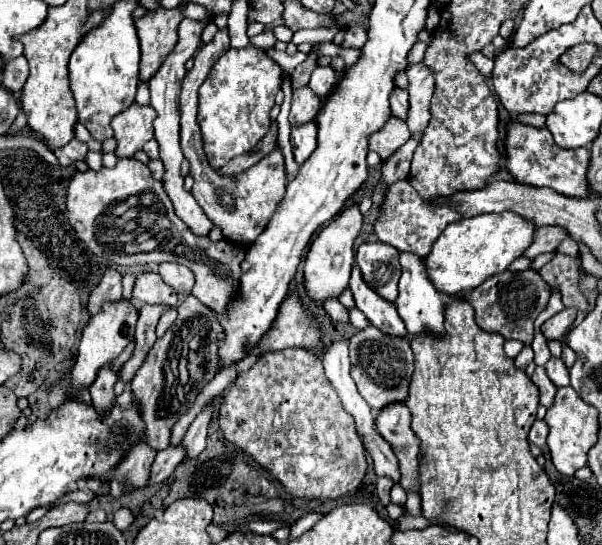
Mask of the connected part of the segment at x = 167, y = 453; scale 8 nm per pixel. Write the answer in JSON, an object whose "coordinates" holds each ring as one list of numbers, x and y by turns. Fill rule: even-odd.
{"coordinates":[[168,447,160,453,156,453,156,459,150,467,150,481,148,485,156,485,166,481,174,469,180,465,180,461,184,459,184,449,182,447]]}

